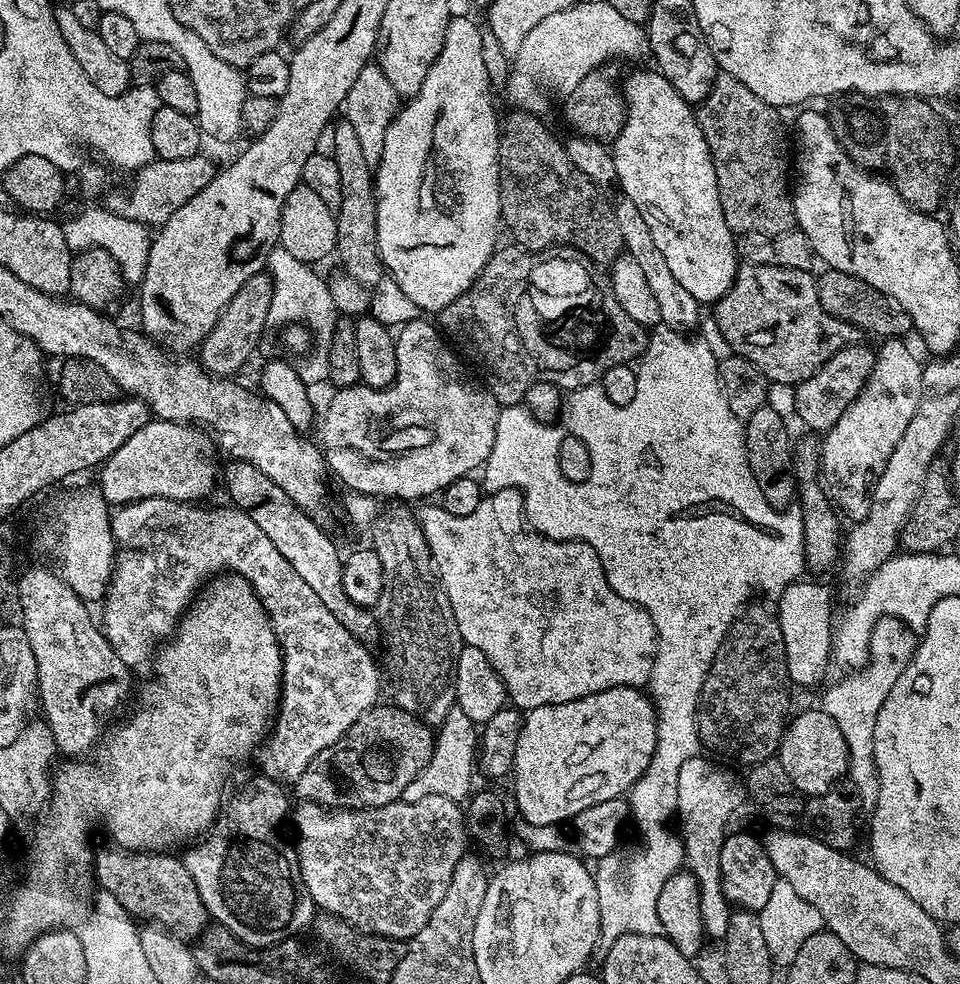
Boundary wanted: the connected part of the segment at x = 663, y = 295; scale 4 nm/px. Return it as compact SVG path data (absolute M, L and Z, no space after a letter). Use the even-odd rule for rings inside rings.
M620 194L617 197L617 200L614 200L612 204L612 209L614 210L614 218L618 218L618 230L622 230L624 247L627 255L638 261L638 266L646 277L650 291L654 293L654 298L658 302L661 321L670 328L692 330L696 319L702 312L702 306L694 298L694 294L688 293L679 284L678 278L674 278L670 266L666 266L666 258L662 258L658 246L654 246L654 238L650 238L650 226L646 226L646 222L642 218L642 210L638 210L638 206L634 206L634 201L629 196Z

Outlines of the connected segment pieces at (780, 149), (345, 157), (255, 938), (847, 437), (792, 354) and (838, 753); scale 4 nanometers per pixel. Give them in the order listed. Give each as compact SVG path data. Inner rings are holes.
M720 70L717 71L716 77L714 78L714 86L710 86L710 94L706 94L706 98L700 103L700 105L695 109L696 113L696 121L698 122L698 126L702 130L702 138L706 138L706 146L710 150L710 154L712 155L712 161L714 162L714 174L718 178L718 194L720 195L720 201L722 202L722 214L726 218L726 226L730 226L730 230L737 237L745 236L746 234L754 234L755 236L773 236L774 234L782 234L783 232L793 231L794 228L794 213L792 211L792 198L793 193L790 191L790 184L788 188L788 160L790 164L790 128L784 125L784 120L782 117L781 109L775 108L772 104L767 104L766 102L762 102L762 98L758 98L758 94L754 94L754 90L750 90L750 86L746 86L742 82L738 82L738 78L734 78L730 75L729 72Z
M343 118L337 119L331 125L330 136L332 134L332 148L330 154L334 162L338 162L342 185L342 206L338 206L335 212L335 222L337 226L337 240L335 255L340 256L339 263L365 286L375 286L381 277L385 275L384 264L380 261L378 254L378 242L376 241L376 189L374 187L374 168L366 162L366 154L362 154L362 146L355 137L354 126Z
M255 775L246 777L241 782L240 789L233 796L231 793L215 822L183 853L182 859L186 870L190 870L190 878L194 878L194 886L208 910L209 917L232 931L239 943L265 950L283 940L299 937L299 932L307 924L309 927L313 923L318 909L312 901L310 890L306 888L295 847L280 837L280 827L284 820L286 824L290 816L288 796L284 793L287 792L285 785L274 782L269 776Z
M888 338L876 352L874 370L870 374L868 384L860 392L860 397L834 422L834 426L823 437L820 449L820 466L822 469L822 483L831 497L831 502L843 515L849 516L849 521L863 520L870 510L872 491L882 474L886 470L886 462L890 462L890 454L894 454L894 446L898 446L898 438L902 438L906 426L910 426L910 418L914 418L917 396L920 390L920 373L922 360L919 360L900 338Z
M741 263L736 270L736 277L730 290L717 300L714 305L716 311L716 328L720 336L729 344L731 351L737 356L746 358L773 385L801 384L810 374L822 370L838 350L851 344L859 344L862 333L850 322L842 322L834 318L822 306L816 289L817 277L811 271L803 272L782 266L754 266Z
M819 707L812 708L809 712L800 712L787 721L784 735L780 737L780 750L778 758L782 766L786 766L786 774L790 774L790 782L798 793L804 792L805 797L817 796L826 790L830 790L837 780L845 779L848 771L848 750L846 739L839 730L839 724Z

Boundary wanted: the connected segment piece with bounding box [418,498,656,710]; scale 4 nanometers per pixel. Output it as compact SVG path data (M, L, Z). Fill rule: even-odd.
M481 499L478 510L474 510L474 514L465 516L446 514L446 510L442 510L439 503L428 502L423 505L425 508L418 512L418 519L422 534L428 543L428 550L438 573L438 579L444 585L448 601L454 610L454 622L458 622L458 630L462 634L462 638L466 638L466 642L470 646L478 646L478 650L482 650L482 654L486 654L486 658L490 658L494 670L498 670L498 674L502 678L504 689L508 691L509 701L513 705L516 703L521 710L527 710L547 704L570 702L611 688L640 688L647 685L652 673L652 662L656 659L656 631L650 614L646 614L646 610L642 610L634 602L630 602L616 593L602 570L602 562L598 558L598 554L586 542L551 540L549 536L541 536L539 532L531 530L508 533L504 529L503 522L500 521L499 514L492 509L492 504L488 500L491 499Z

